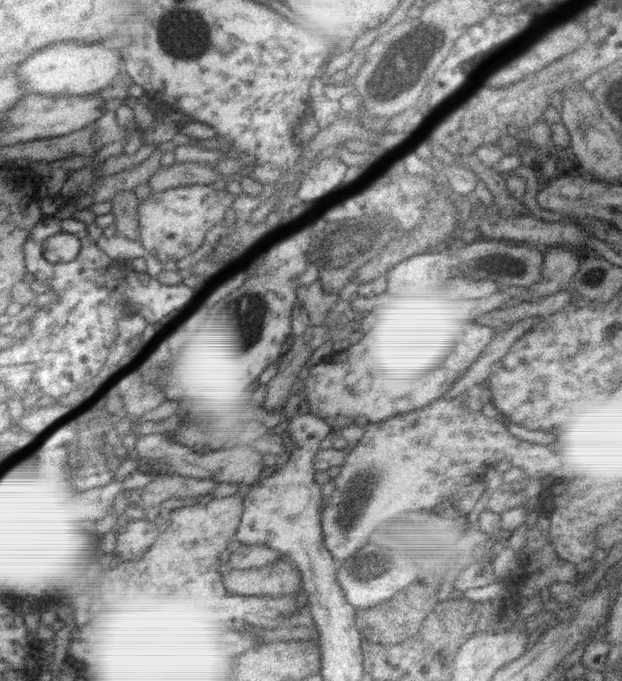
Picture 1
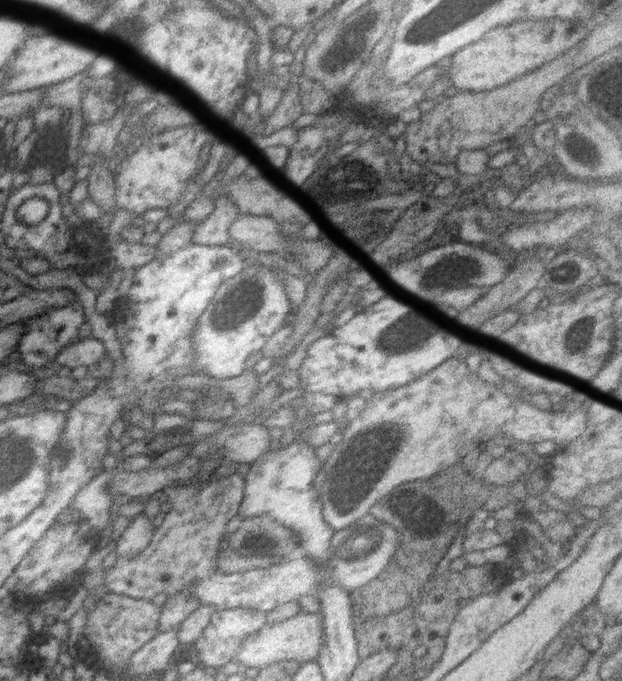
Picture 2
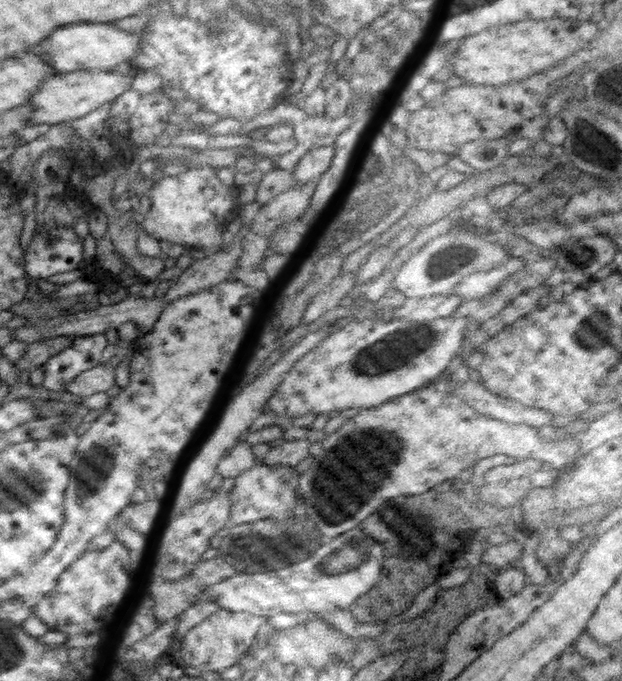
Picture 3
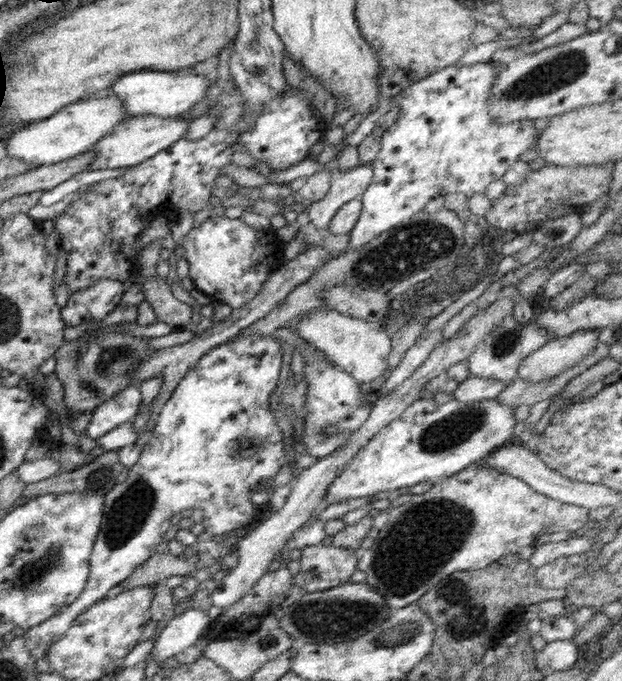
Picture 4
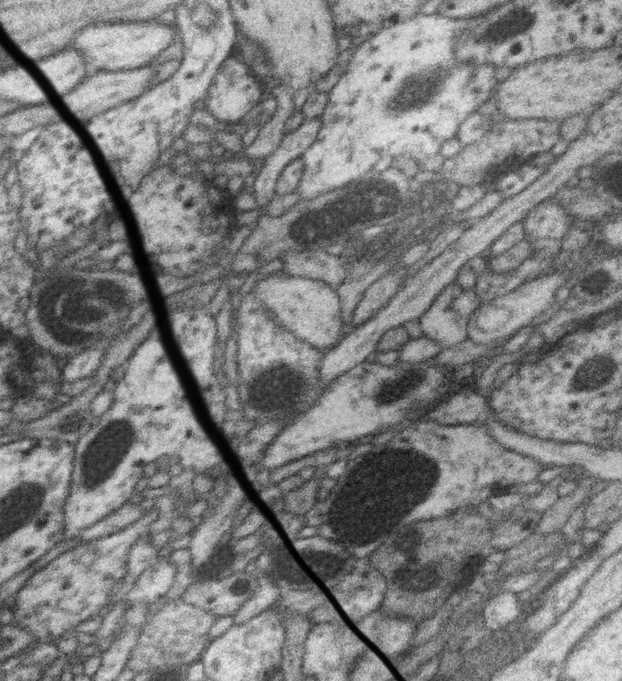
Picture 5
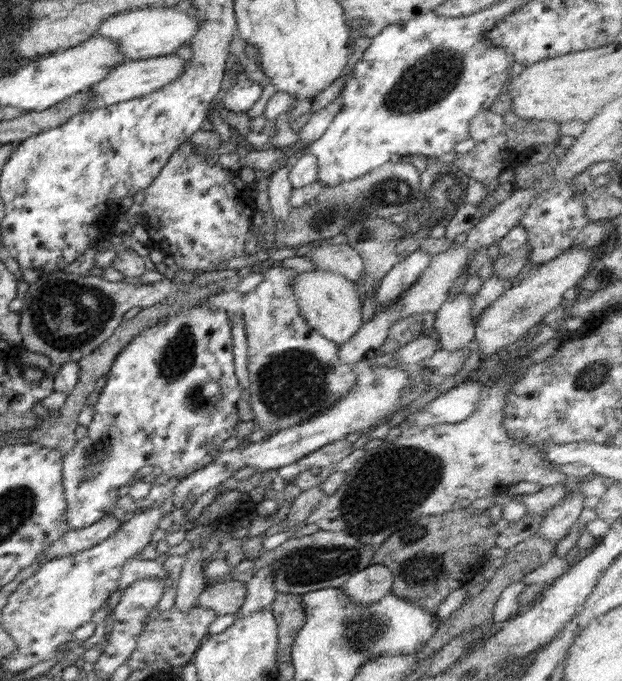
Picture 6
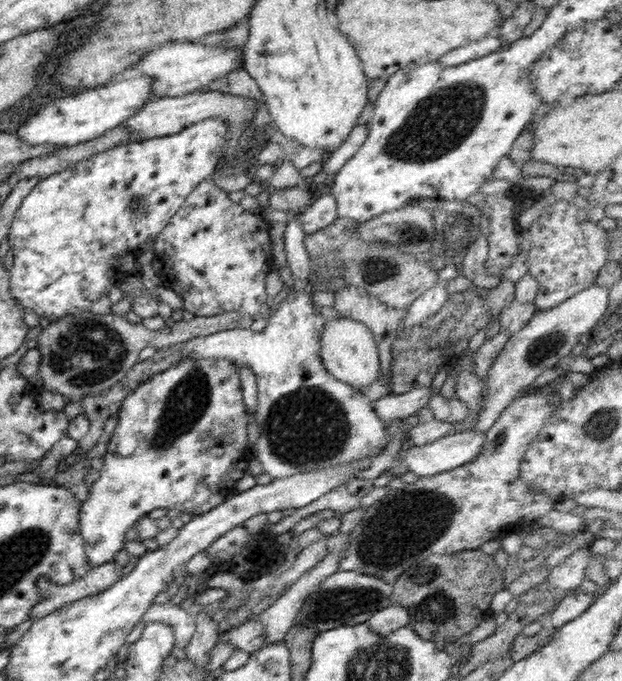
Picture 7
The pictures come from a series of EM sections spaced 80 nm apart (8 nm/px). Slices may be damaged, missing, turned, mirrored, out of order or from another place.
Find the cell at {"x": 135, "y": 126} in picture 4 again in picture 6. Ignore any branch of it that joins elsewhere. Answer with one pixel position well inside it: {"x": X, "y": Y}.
{"x": 132, "y": 79}

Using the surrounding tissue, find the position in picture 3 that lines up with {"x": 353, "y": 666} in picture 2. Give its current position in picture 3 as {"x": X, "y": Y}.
{"x": 350, "y": 675}

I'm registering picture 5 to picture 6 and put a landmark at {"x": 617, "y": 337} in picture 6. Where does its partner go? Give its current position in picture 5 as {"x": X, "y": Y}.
{"x": 610, "y": 341}

